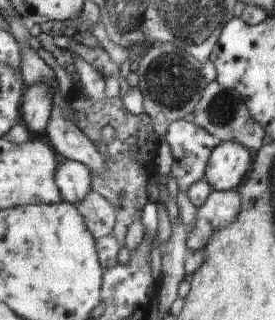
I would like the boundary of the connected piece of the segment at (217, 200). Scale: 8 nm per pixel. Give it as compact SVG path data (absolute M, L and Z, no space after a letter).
M212 190L203 205L196 209L196 219L192 227L192 239L210 240L212 231L218 227L228 227L237 221L241 201L238 190Z

